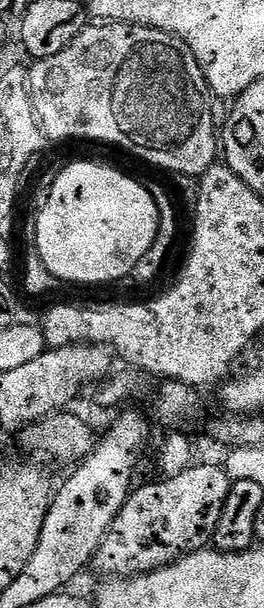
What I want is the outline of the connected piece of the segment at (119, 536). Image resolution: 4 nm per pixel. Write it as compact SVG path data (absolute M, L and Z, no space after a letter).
M220 463L201 464L188 468L178 476L170 477L161 484L145 484L134 487L129 493L123 510L115 518L105 541L93 556L92 567L98 568L109 578L142 576L144 572L154 572L157 568L166 568L175 560L188 556L190 552L208 549L214 543L217 527L223 514L223 506L227 502L229 492L235 481L232 480Z

